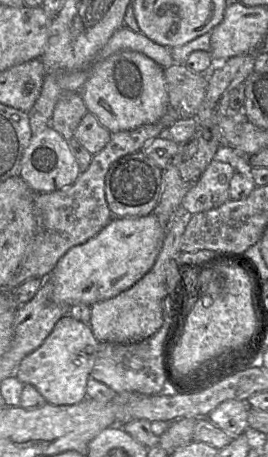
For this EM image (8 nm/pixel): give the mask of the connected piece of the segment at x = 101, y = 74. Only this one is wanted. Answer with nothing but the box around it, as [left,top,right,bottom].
[81,50,169,134]

